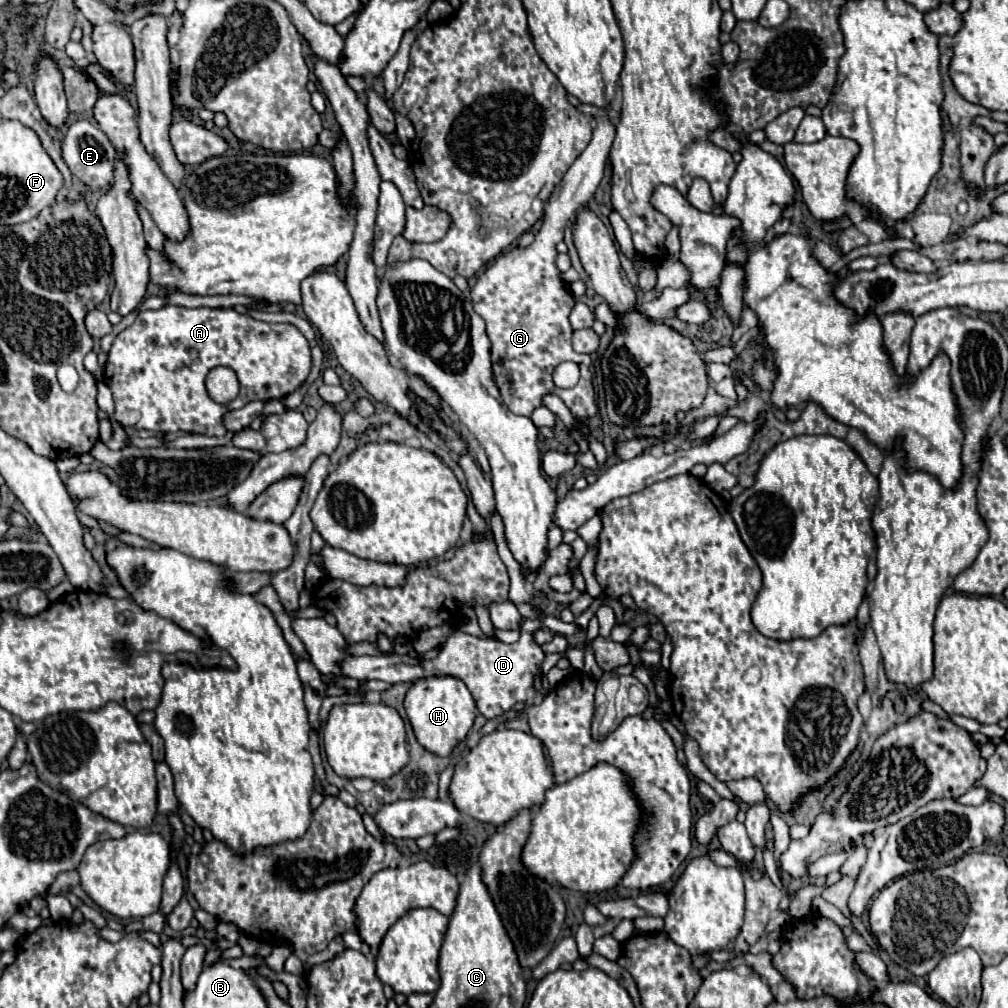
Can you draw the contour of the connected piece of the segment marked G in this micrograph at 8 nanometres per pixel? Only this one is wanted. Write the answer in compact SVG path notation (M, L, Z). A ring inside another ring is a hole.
M596 117L592 139L544 205L544 223L534 243L526 249L514 247L512 251L496 257L472 287L472 307L486 321L488 337L492 341L494 381L504 403L516 415L530 415L546 393L556 393L576 419L588 419L596 415L590 373L592 359L590 355L580 355L572 349L572 327L568 315L574 307L574 299L554 263L558 255L554 247L558 241L562 241L564 227L568 225L572 213L586 207L600 185L614 137L616 127L610 123L610 119ZM562 361L574 361L580 367L580 381L570 389L560 389L552 381L552 373Z

